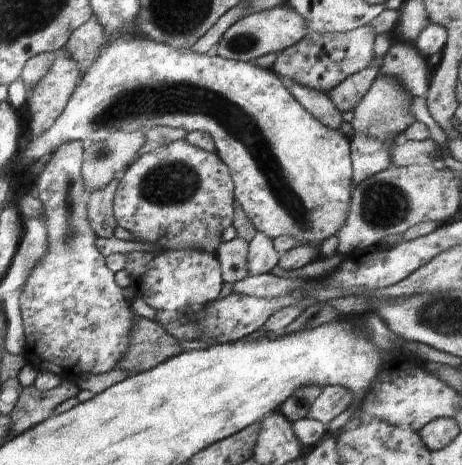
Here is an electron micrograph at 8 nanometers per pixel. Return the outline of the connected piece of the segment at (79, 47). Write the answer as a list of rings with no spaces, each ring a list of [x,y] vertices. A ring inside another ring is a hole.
[[[95,16],[74,32],[71,39],[65,45],[69,55],[79,64],[81,76],[95,63],[97,52],[105,44],[107,39],[103,34],[103,26],[99,24]]]

